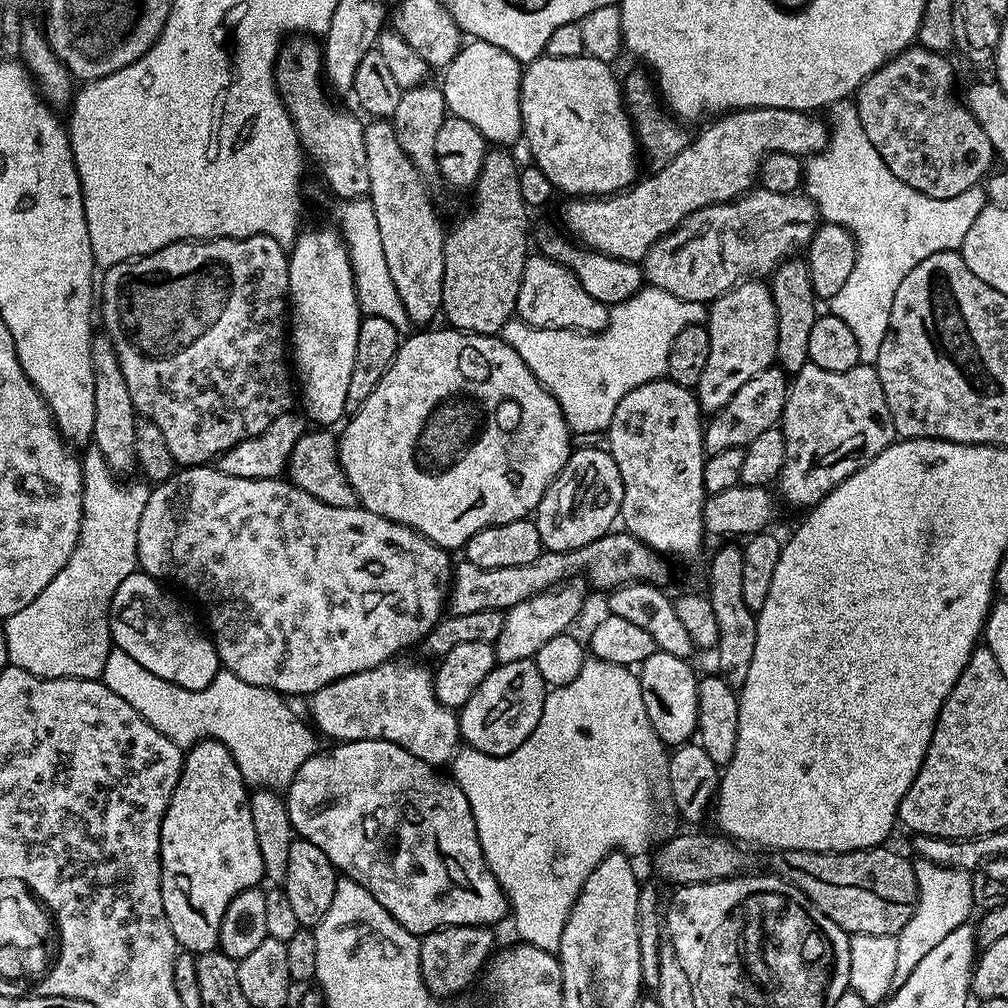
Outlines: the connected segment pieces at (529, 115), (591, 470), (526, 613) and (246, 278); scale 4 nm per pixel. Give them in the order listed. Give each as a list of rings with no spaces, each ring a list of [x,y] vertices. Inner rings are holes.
[[[543,55],[523,69],[520,78],[520,110],[523,120],[523,139],[528,139],[531,159],[550,178],[553,189],[569,192],[572,198],[611,196],[623,192],[637,179],[638,145],[624,107],[622,84],[611,72],[609,61],[590,55],[574,58],[554,58]]]
[[[577,447],[540,499],[534,519],[541,545],[547,551],[573,552],[613,531],[620,503],[626,500],[624,483],[612,453],[600,448]]]
[[[565,582],[547,592],[538,593],[534,598],[526,598],[526,602],[518,602],[518,606],[504,612],[502,632],[494,645],[497,661],[504,664],[533,659],[545,642],[573,627],[571,624],[579,618],[583,608],[584,592],[576,582]]]
[[[240,234],[235,238],[213,238],[211,240],[181,240],[167,244],[156,252],[137,256],[135,260],[124,260],[113,264],[104,276],[104,328],[112,342],[112,351],[118,358],[126,390],[130,392],[133,406],[143,419],[154,422],[166,438],[166,446],[172,459],[180,466],[204,466],[215,461],[225,452],[246,438],[254,438],[282,414],[293,407],[294,380],[290,375],[290,360],[286,355],[286,297],[288,294],[288,256],[281,241],[259,234]]]

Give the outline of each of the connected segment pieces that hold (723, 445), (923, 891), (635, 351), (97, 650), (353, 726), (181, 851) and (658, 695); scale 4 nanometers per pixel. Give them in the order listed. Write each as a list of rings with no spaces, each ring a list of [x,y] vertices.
[[[773,366],[754,374],[754,378],[750,378],[750,382],[746,382],[746,386],[742,386],[742,390],[738,390],[738,394],[734,394],[734,398],[726,402],[726,406],[711,413],[709,420],[712,421],[709,424],[707,421],[703,425],[705,453],[744,448],[750,442],[754,442],[754,438],[758,438],[762,430],[777,427],[784,415],[784,403],[788,397],[789,387],[789,377],[779,366]]]
[[[919,859],[914,866],[917,899],[911,917],[897,935],[898,961],[892,979],[893,989],[898,989],[910,978],[918,962],[922,962],[943,938],[958,926],[967,923],[974,912],[972,875],[967,869],[930,863]]]
[[[641,286],[626,302],[611,305],[608,310],[608,324],[602,332],[571,332],[568,328],[532,328],[519,318],[504,323],[502,338],[526,362],[534,378],[558,402],[573,433],[600,432],[607,433],[614,418],[614,410],[630,390],[642,386],[651,380],[661,379],[668,371],[670,346],[674,338],[686,326],[704,324],[708,318],[708,308],[701,302],[690,302],[674,298],[661,288]]]
[[[94,447],[82,456],[84,489],[82,518],[76,549],[66,566],[18,614],[3,621],[9,665],[21,668],[43,680],[70,678],[95,680],[103,677],[108,653],[113,651],[108,629],[108,607],[118,582],[137,571],[138,522],[148,501],[149,485],[123,484],[106,466]]]
[[[393,658],[370,670],[343,676],[311,693],[313,720],[311,723],[321,737],[329,736],[332,742],[385,740],[402,746],[402,750],[414,754],[414,758],[425,760],[427,764],[451,765],[453,756],[462,744],[457,713],[438,702],[432,685],[433,673],[429,669],[427,672],[422,665],[415,664],[412,660],[400,659],[404,658]]]
[[[197,740],[184,752],[184,765],[176,788],[160,824],[160,889],[162,906],[177,945],[185,952],[213,951],[220,942],[222,914],[242,890],[257,887],[265,879],[254,825],[251,822],[249,789],[224,744],[216,740]]]
[[[657,650],[639,665],[638,675],[642,690],[642,706],[646,706],[646,718],[666,746],[689,743],[696,736],[698,722],[698,672],[688,665],[682,656]]]

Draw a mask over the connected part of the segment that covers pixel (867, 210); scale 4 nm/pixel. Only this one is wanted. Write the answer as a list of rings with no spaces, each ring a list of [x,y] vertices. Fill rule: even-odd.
[[[837,107],[836,117],[830,120],[828,145],[803,161],[802,188],[816,205],[821,221],[842,226],[854,238],[857,263],[831,300],[830,312],[850,326],[858,342],[860,363],[875,365],[902,278],[930,254],[957,251],[966,230],[986,206],[986,197],[980,186],[954,198],[930,198],[906,186],[906,182],[894,178],[870,138],[866,138],[858,114],[844,107]]]

